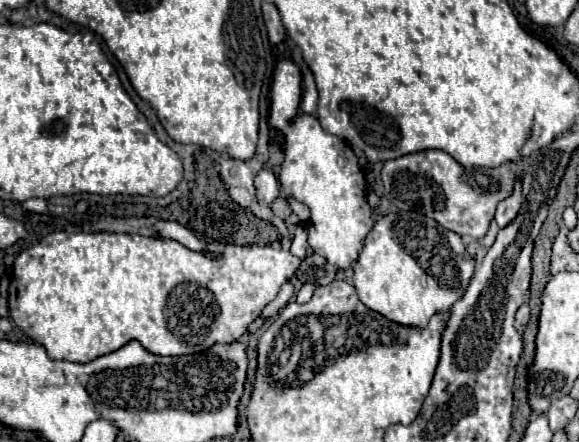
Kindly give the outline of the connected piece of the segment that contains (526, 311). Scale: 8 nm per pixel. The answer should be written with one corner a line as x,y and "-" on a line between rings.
524,304
524,306
520,306
520,310
516,312
516,322
514,322
514,328
516,328
520,334
524,334
526,324
528,324
528,318
530,318
530,308
528,308
528,304

